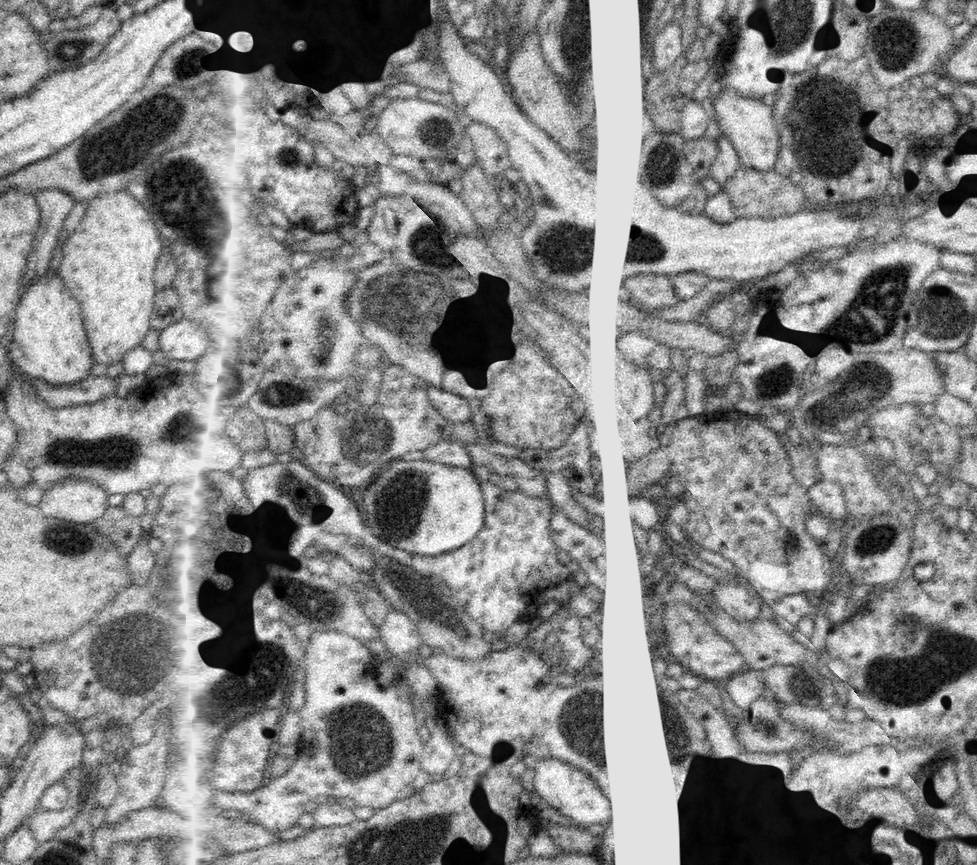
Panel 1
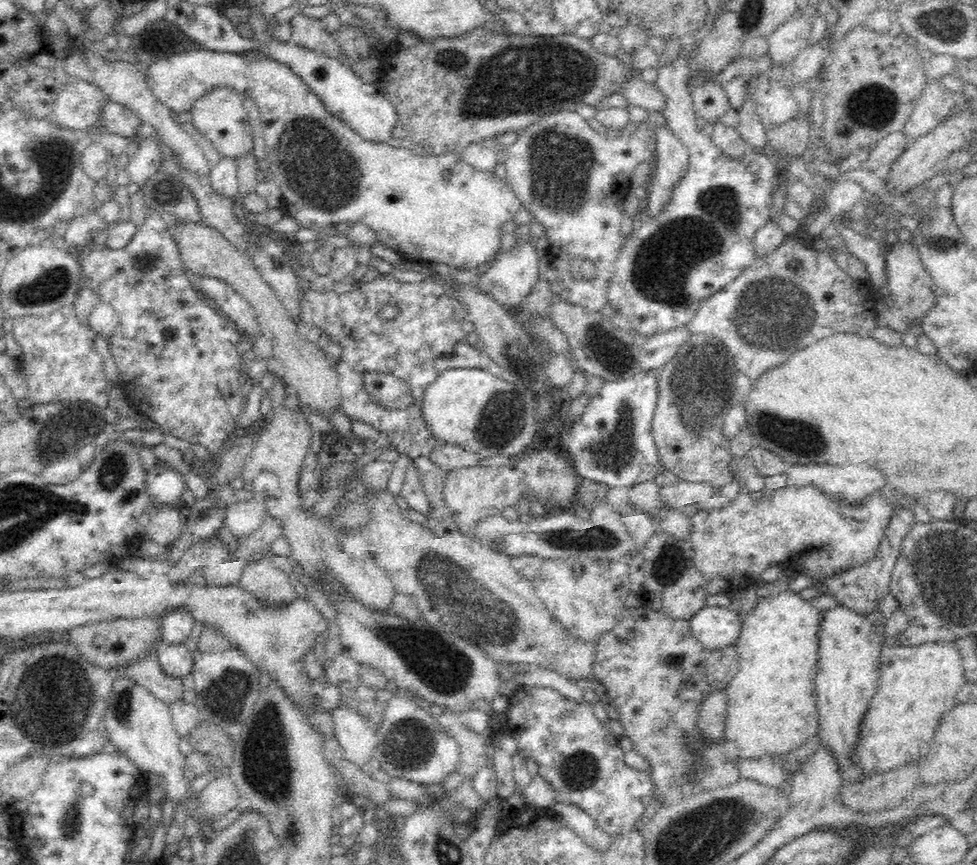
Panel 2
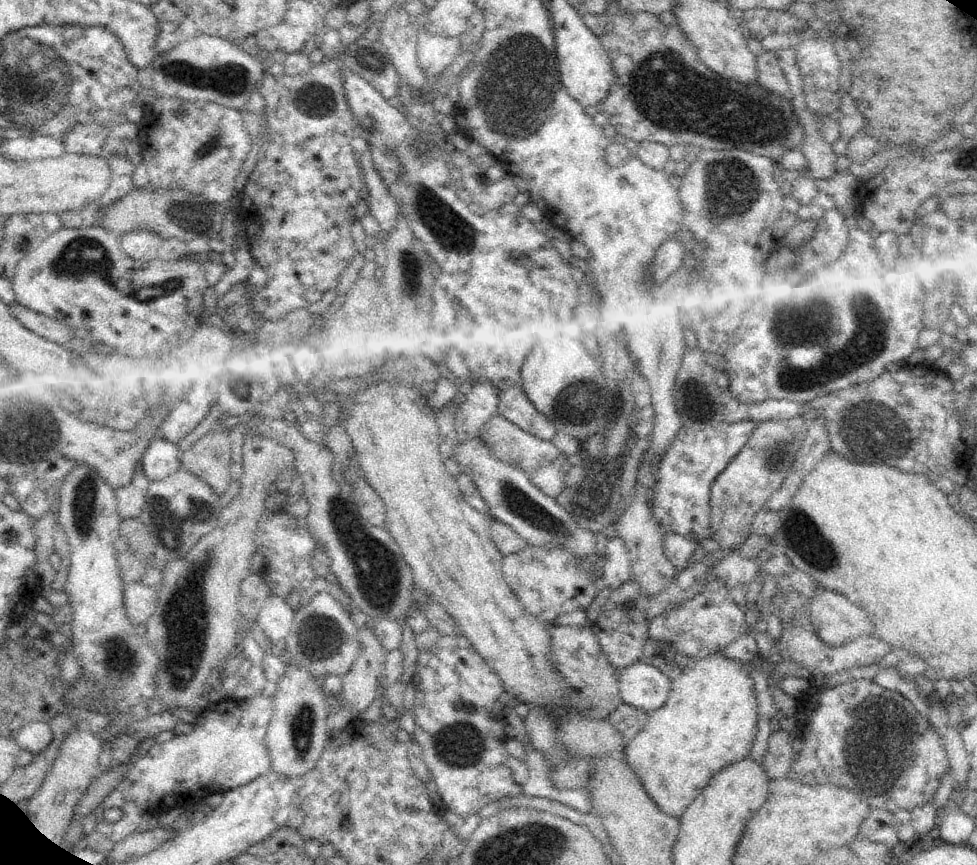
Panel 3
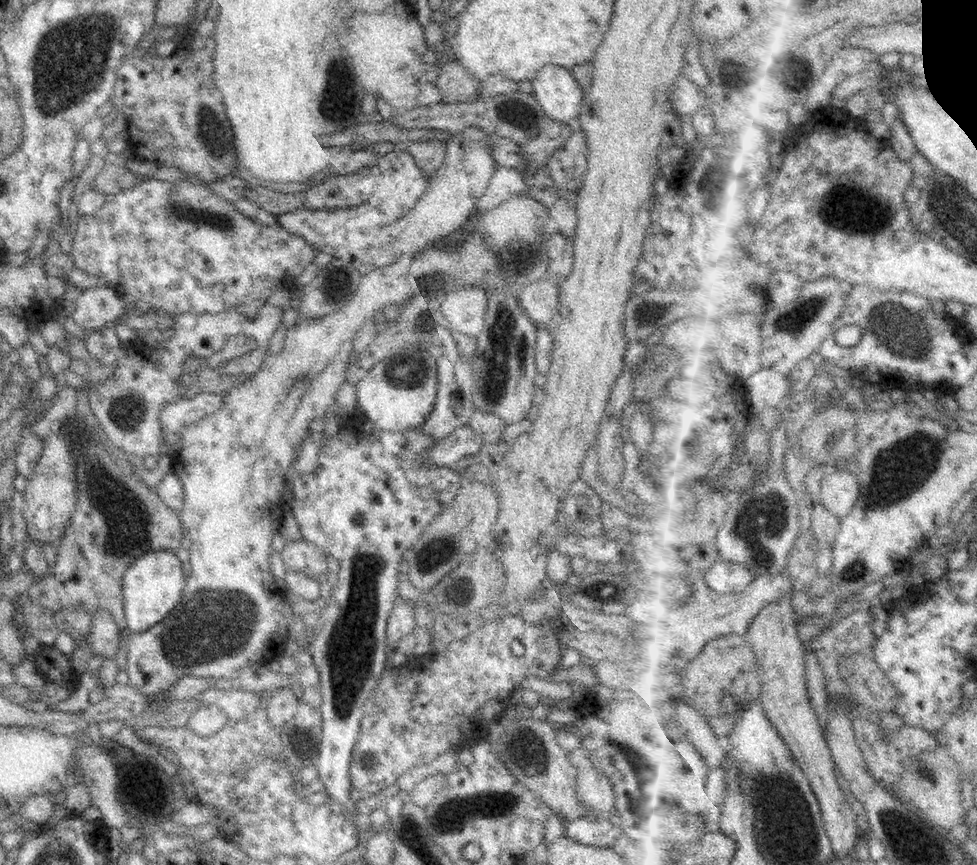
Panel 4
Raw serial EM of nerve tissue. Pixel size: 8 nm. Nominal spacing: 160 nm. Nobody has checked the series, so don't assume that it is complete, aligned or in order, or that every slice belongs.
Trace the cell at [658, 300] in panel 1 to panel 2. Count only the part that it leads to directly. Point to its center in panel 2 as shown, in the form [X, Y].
[271, 586]

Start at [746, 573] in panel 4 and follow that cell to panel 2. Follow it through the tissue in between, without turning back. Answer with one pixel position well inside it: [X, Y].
[176, 659]

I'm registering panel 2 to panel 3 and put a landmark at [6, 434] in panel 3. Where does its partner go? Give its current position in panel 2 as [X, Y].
[39, 703]

